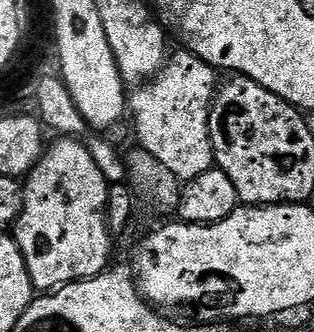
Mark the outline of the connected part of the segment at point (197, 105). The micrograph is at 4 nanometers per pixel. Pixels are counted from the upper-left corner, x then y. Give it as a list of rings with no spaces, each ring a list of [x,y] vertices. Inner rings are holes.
[[[186,50],[168,59],[163,71],[138,85],[128,99],[138,145],[164,164],[177,179],[197,178],[214,165],[208,118],[217,91],[216,69]]]

